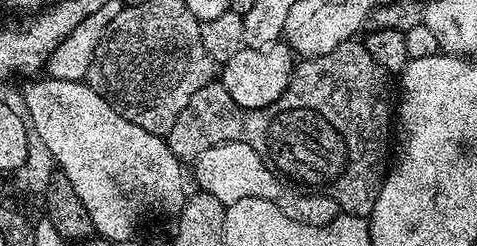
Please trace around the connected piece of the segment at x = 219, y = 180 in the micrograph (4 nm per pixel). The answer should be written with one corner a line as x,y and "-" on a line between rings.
244,142
212,146
194,159
192,168
193,183
195,180
201,191
212,194
212,198
227,206
240,202
240,198
264,198
276,205
281,212
288,214
288,218
308,226
324,226
340,215
338,203
328,193
307,190
283,178
271,167
265,156

